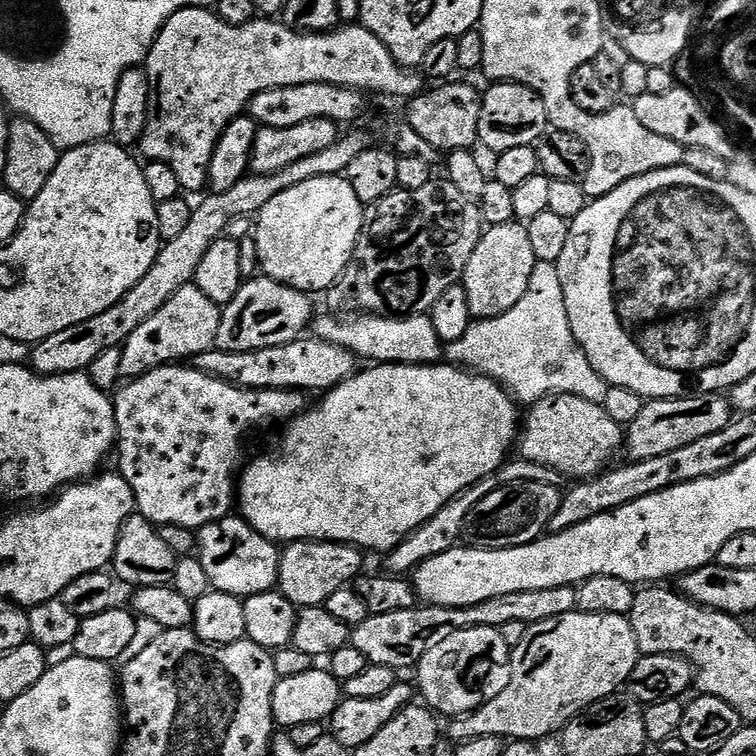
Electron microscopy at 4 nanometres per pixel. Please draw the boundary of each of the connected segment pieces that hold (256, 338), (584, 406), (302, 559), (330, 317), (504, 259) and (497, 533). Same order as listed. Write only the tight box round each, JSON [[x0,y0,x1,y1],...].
[[216,274,314,352],[518,394,625,481],[276,540,365,608],[314,314,445,364],[462,223,537,320],[463,482,562,548]]

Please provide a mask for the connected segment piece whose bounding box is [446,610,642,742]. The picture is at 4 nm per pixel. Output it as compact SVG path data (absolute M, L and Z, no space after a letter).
M574 611L566 614L558 614L558 618L546 618L537 624L529 624L526 634L524 635L524 643L515 645L514 659L512 661L512 677L510 684L506 686L506 690L502 690L502 694L498 694L494 698L490 698L478 709L477 712L470 712L467 716L457 716L451 721L452 724L447 725L446 736L452 739L452 742L469 740L475 736L503 736L505 741L526 740L535 742L542 739L543 736L551 736L559 733L569 720L573 720L581 710L588 708L594 702L598 702L607 696L615 696L627 685L630 678L630 670L634 670L634 666L640 661L642 653L638 650L638 642L634 638L634 630L632 629L632 621L628 616L619 616L618 614L590 614L589 612Z

